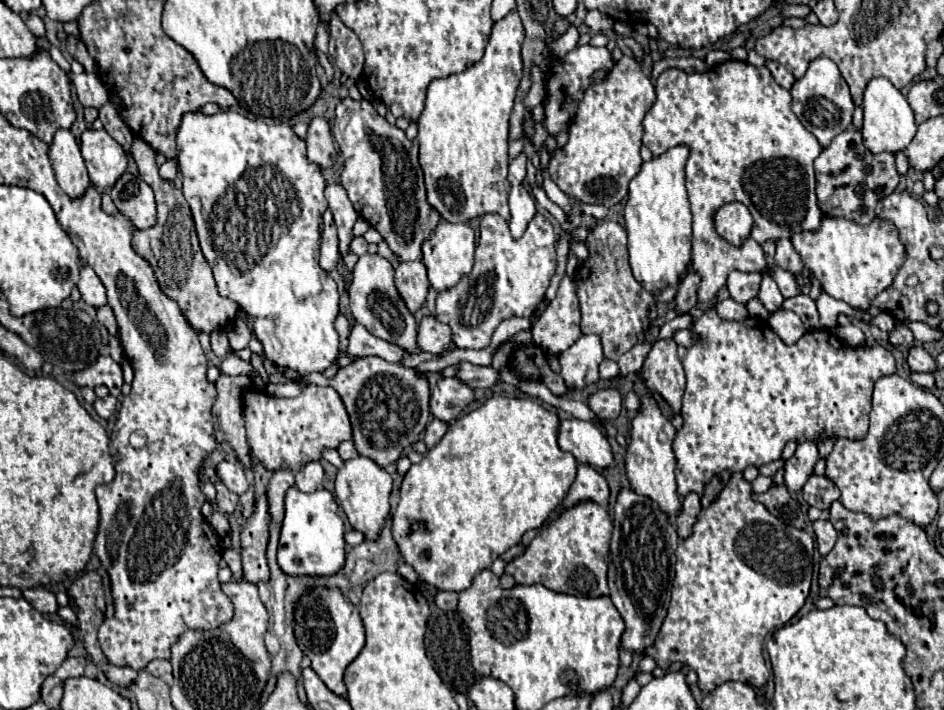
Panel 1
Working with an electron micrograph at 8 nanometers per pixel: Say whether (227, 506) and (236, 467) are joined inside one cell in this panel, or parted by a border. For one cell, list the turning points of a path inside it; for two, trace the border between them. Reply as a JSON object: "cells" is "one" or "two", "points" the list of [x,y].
{"cells":"two","points":[[218,477],[222,479],[222,482],[224,482],[224,484],[228,487],[228,490],[231,490],[232,492],[235,492],[237,495],[240,496]]}

